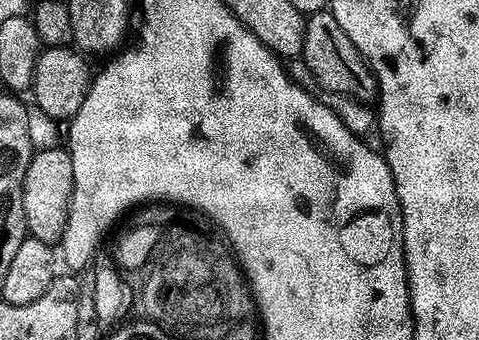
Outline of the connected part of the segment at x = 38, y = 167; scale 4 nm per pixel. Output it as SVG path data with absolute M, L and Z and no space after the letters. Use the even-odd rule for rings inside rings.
M68 148L38 149L23 179L23 211L28 236L56 246L65 234L69 204L73 198L73 164Z

